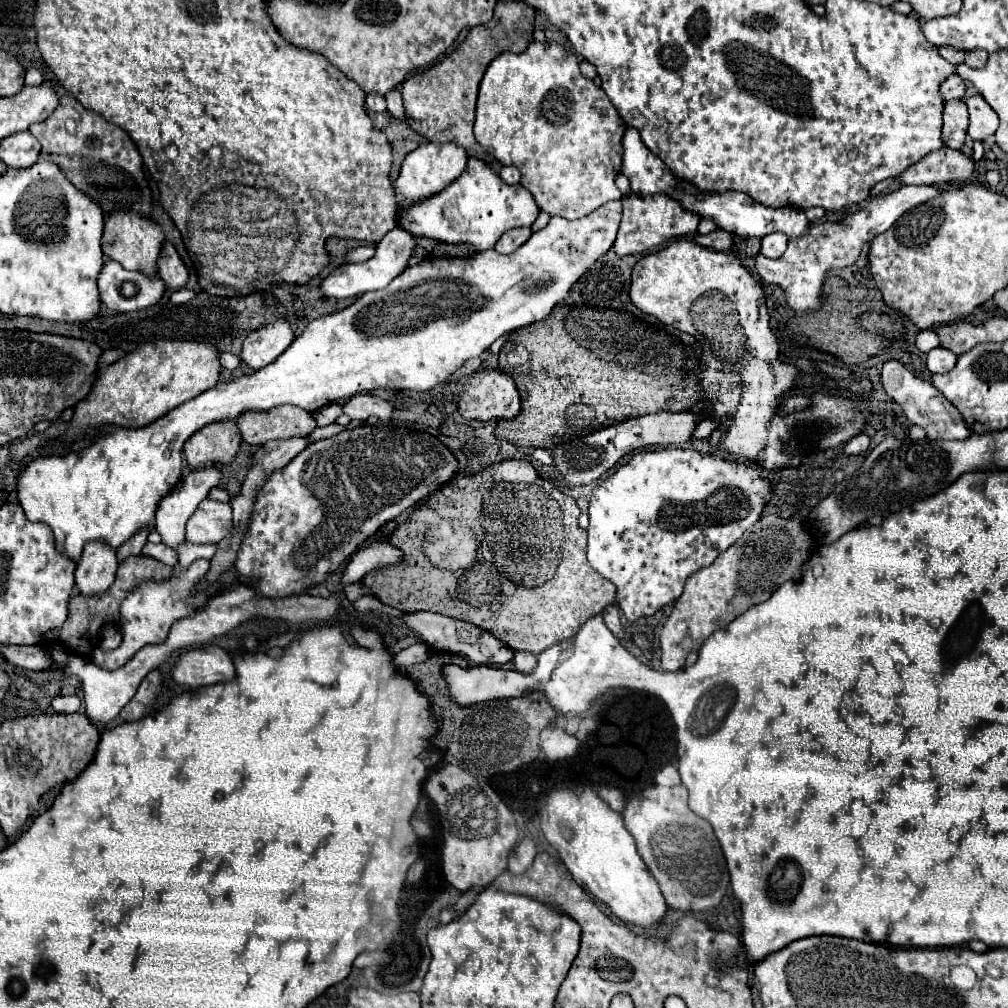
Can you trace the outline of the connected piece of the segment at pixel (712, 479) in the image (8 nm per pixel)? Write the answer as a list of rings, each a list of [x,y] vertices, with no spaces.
[[[680,447],[658,449],[658,451],[638,451],[626,465],[622,465],[612,477],[598,483],[592,491],[590,505],[588,505],[590,525],[586,529],[588,531],[588,561],[602,577],[606,577],[608,581],[612,581],[616,585],[616,605],[620,607],[620,611],[624,613],[624,617],[628,621],[636,621],[640,617],[650,617],[658,609],[676,601],[682,595],[684,583],[692,573],[696,573],[702,567],[708,567],[718,557],[718,553],[726,551],[732,543],[736,543],[742,537],[742,533],[760,519],[766,503],[770,501],[770,493],[772,493],[772,483],[764,475],[764,469],[760,469],[752,463],[738,463],[734,457],[726,457],[720,453],[708,453],[708,451],[696,451],[696,449],[680,449]]]

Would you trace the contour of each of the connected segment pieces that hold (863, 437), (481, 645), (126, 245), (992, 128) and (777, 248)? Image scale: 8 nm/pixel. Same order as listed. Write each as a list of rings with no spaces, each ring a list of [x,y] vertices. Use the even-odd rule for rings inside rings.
[[[860,433],[856,437],[852,437],[846,445],[844,445],[844,453],[846,455],[864,455],[870,447],[870,437],[866,433]]]
[[[412,613],[412,615],[404,615],[404,621],[410,629],[414,629],[430,647],[438,649],[438,651],[450,651],[450,653],[462,653],[466,655],[474,665],[498,665],[504,667],[512,661],[512,649],[502,643],[500,639],[496,639],[494,635],[490,635],[488,631],[472,625],[472,623],[464,623],[464,621],[456,621],[450,619],[446,615],[438,615],[438,613]]]
[[[114,209],[104,219],[102,251],[108,259],[122,263],[126,269],[140,269],[146,275],[156,275],[156,259],[164,243],[162,229],[146,215],[138,215],[130,209]]]
[[[972,95],[966,99],[968,111],[970,111],[970,125],[968,125],[968,135],[974,141],[984,141],[986,137],[996,133],[998,127],[998,115],[988,107],[982,95]]]
[[[770,233],[770,235],[762,237],[762,249],[760,249],[760,253],[764,257],[778,259],[786,251],[786,245],[788,245],[788,237],[784,233]]]

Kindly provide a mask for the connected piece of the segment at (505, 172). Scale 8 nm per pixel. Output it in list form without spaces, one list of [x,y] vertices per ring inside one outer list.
[[[502,167],[500,177],[502,177],[502,181],[508,183],[508,185],[518,185],[518,183],[520,183],[520,171],[518,171],[516,167]]]

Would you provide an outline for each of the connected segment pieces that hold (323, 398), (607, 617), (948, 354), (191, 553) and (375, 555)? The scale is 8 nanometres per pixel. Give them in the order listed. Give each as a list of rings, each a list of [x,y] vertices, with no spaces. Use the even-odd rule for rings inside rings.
[[[608,201],[594,213],[578,221],[552,217],[542,231],[532,233],[532,237],[510,255],[502,255],[490,249],[480,251],[472,257],[430,257],[418,265],[412,265],[402,275],[398,275],[386,289],[364,293],[346,309],[310,321],[304,333],[296,337],[294,343],[268,367],[250,375],[242,375],[230,383],[218,383],[208,391],[200,393],[198,397],[168,411],[146,427],[102,427],[94,437],[92,445],[78,453],[40,455],[32,459],[22,469],[16,481],[18,503],[30,521],[44,521],[50,525],[56,537],[58,551],[66,553],[74,561],[78,561],[84,543],[92,539],[100,539],[110,543],[112,547],[120,547],[140,527],[154,525],[154,513],[158,509],[158,503],[176,487],[182,477],[181,455],[184,441],[192,433],[202,429],[206,423],[222,419],[234,421],[242,411],[266,411],[286,403],[312,413],[328,403],[346,401],[352,395],[368,393],[372,389],[426,391],[436,385],[442,385],[448,375],[456,373],[462,367],[464,361],[478,357],[500,335],[548,317],[554,305],[568,295],[570,287],[586,273],[586,269],[600,255],[604,255],[606,249],[612,247],[620,217],[622,203]]]
[[[610,605],[604,609],[604,621],[608,625],[608,629],[618,637],[618,639],[624,639],[624,641],[630,641],[630,637],[624,633],[624,627],[622,627],[622,621],[620,621],[620,613],[618,613],[618,607],[616,605]]]
[[[936,347],[932,349],[928,355],[926,355],[926,369],[934,375],[934,373],[948,373],[952,371],[956,363],[956,355],[952,351],[944,351],[942,347]]]
[[[184,541],[178,551],[180,569],[184,571],[184,567],[188,567],[198,557],[214,557],[214,553],[216,553],[216,545],[194,545],[194,543]]]
[[[386,539],[374,541],[368,547],[362,547],[352,555],[342,577],[342,587],[360,581],[372,569],[388,567],[398,561],[400,561],[400,551],[396,551],[396,547],[392,547]]]

